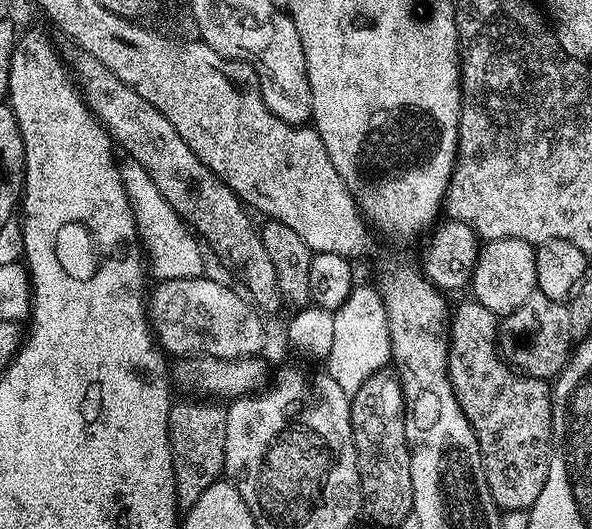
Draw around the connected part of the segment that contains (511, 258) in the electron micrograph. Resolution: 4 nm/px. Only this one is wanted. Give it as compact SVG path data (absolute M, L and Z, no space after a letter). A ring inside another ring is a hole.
M497 238L486 241L479 249L479 257L471 272L469 285L470 295L485 310L502 318L508 316L525 298L536 292L537 262L535 261L536 245L521 238Z

